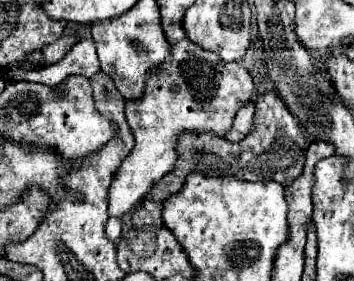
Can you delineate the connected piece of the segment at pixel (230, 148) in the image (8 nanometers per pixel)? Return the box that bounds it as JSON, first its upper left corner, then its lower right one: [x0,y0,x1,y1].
[132,92,308,226]

